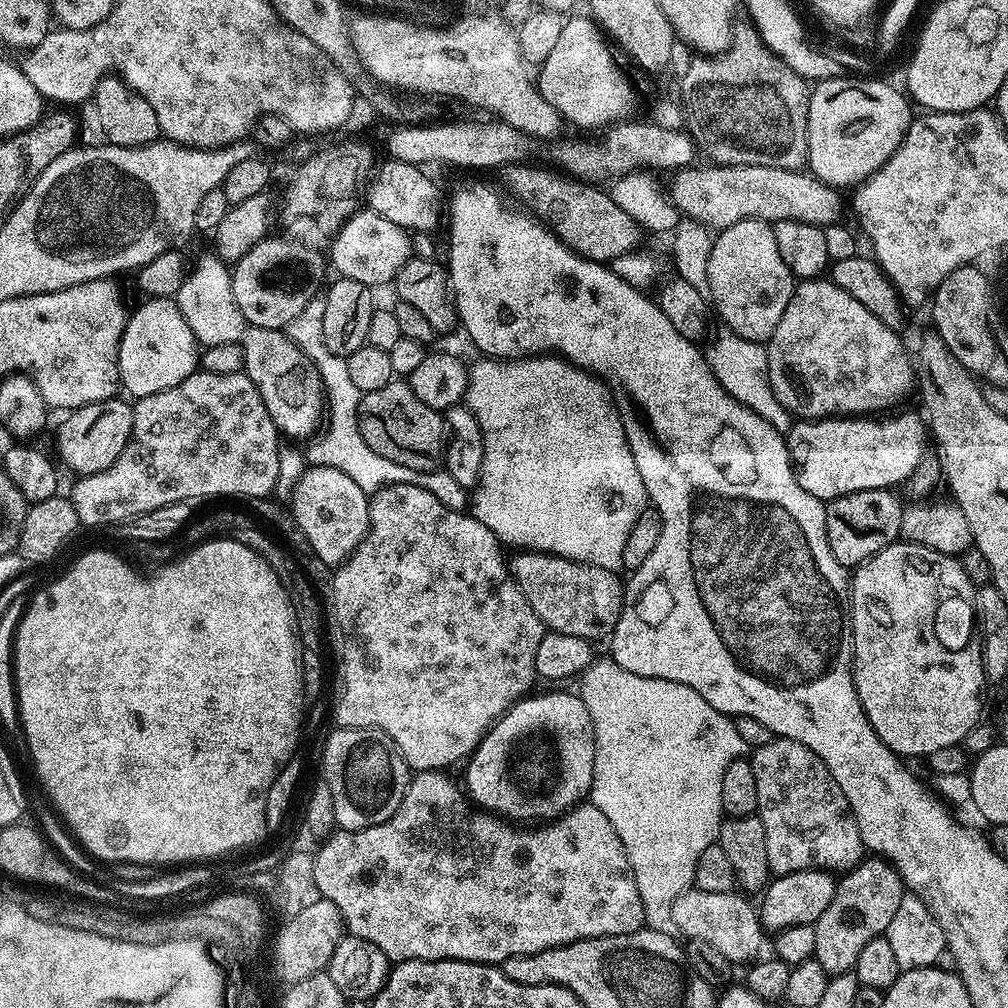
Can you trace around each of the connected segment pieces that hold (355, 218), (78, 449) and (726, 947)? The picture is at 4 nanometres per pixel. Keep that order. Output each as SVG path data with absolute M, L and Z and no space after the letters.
M357 210L349 220L335 229L332 240L330 264L337 277L354 282L362 282L366 287L376 290L379 284L391 285L398 270L406 266L412 256L412 241L402 226L394 226L382 214L371 210Z
M113 398L73 408L60 424L56 432L56 444L64 455L64 460L80 476L98 474L106 470L122 454L132 436L134 414L132 404L127 399Z
M697 888L688 889L674 902L673 917L677 931L687 939L711 944L733 965L751 965L763 953L761 950L766 934L755 905L740 895L738 892L717 894Z

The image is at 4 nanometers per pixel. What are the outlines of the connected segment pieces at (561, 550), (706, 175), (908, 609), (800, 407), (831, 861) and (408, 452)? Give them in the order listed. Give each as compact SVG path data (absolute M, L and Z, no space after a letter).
M545 354L533 358L518 360L493 360L480 358L475 365L471 365L468 373L468 394L466 406L474 414L478 426L484 435L484 457L480 482L474 494L474 515L486 530L495 534L501 545L510 544L514 550L527 550L529 552L548 552L552 556L570 558L574 562L602 566L602 570L619 573L624 568L622 550L626 547L626 538L634 522L638 522L638 514L649 503L648 491L640 483L638 470L632 466L632 455L626 438L622 435L620 416L612 402L612 394L603 380L591 376L580 368L573 367L567 360L556 354Z
M712 164L708 168L689 166L673 171L670 199L681 217L700 223L719 234L724 228L743 220L765 220L777 224L783 220L810 222L825 229L837 223L840 216L840 196L837 189L822 183L817 176L804 170L791 172L774 166L749 164Z
M897 542L886 546L886 550L878 550L866 563L859 565L850 576L850 611L852 613L852 677L858 690L858 702L862 702L862 710L866 710L866 718L870 718L870 726L882 738L882 742L901 758L920 756L926 758L934 754L934 750L946 750L960 745L962 738L970 734L976 724L981 723L980 699L984 696L986 681L982 666L982 646L978 636L970 636L968 644L962 650L948 648L948 600L974 600L977 585L966 578L959 559L955 556L938 554L926 546L918 546L907 542Z
M831 279L799 281L792 289L790 306L782 313L778 330L774 330L766 345L770 386L778 402L793 417L802 420L883 413L914 388L914 360L908 357L900 335L897 329L874 318L874 314L870 314L862 302L850 298L846 290L838 290Z
M773 738L766 746L755 749L750 759L754 766L754 782L758 786L756 812L762 826L766 826L766 858L773 877L794 874L807 868L822 868L843 874L865 859L866 849L858 834L858 822L848 810L846 794L842 794L842 786L834 782L834 774L826 770L826 762L822 762L814 750L802 746L802 742Z
M393 378L386 386L379 390L370 390L360 397L360 433L366 438L366 446L382 458L390 462L398 462L402 466L410 466L415 472L434 472L443 465L446 451L446 420L441 413L434 411L426 402L418 399L418 394L410 390L407 379Z

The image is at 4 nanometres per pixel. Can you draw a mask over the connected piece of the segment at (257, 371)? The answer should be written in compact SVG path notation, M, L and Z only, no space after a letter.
M211 255L198 257L196 265L187 269L182 286L174 297L182 310L182 318L186 318L190 330L194 330L197 345L240 344L244 351L244 371L250 382L254 382L258 394L262 394L262 402L266 402L274 426L285 437L307 441L321 427L326 410L316 368L281 329L253 328L248 323L234 302L229 265L219 255Z

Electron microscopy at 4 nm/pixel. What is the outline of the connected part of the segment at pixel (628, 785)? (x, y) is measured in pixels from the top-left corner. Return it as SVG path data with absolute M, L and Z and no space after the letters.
M610 656L595 659L593 664L581 675L578 694L583 698L586 710L590 710L590 718L594 726L594 738L596 739L596 754L594 756L594 778L592 779L592 791L590 803L598 806L602 814L610 821L610 826L622 838L622 846L626 850L626 858L632 864L632 868L648 868L648 860L652 860L652 868L680 868L680 860L699 860L702 854L714 843L717 843L720 826L726 813L722 806L722 778L726 774L726 766L730 762L741 759L749 751L746 742L742 742L742 734L738 734L738 726L733 717L722 714L698 694L690 686L682 686L682 682L670 682L666 678L650 676L640 670L624 668L614 663Z

